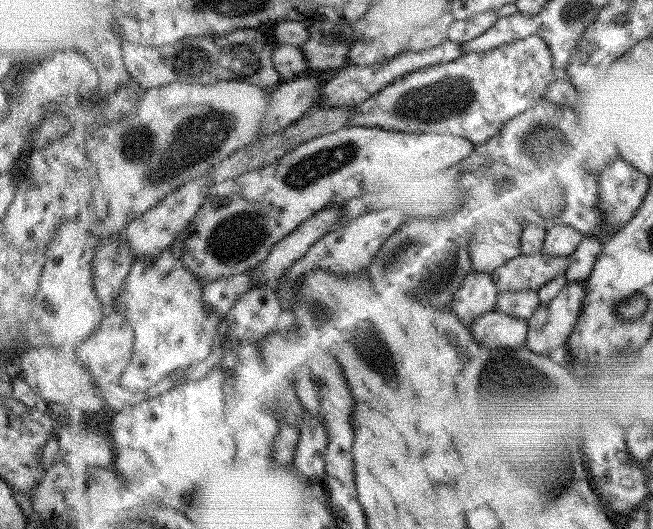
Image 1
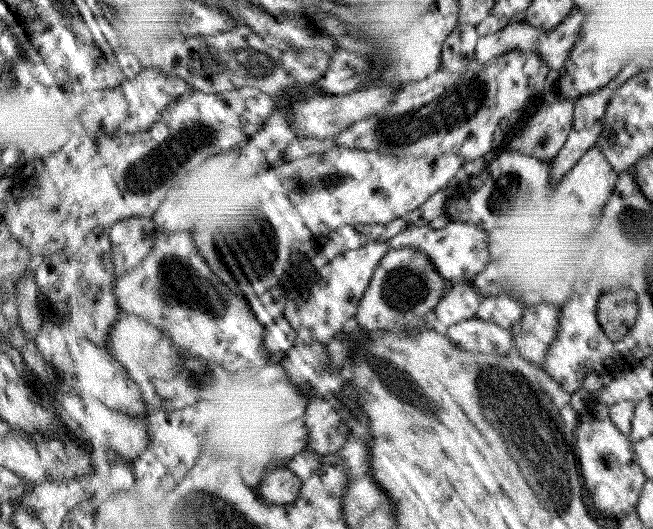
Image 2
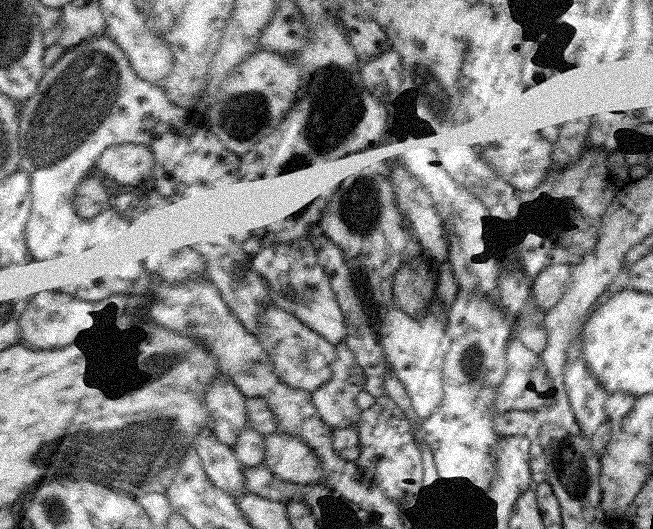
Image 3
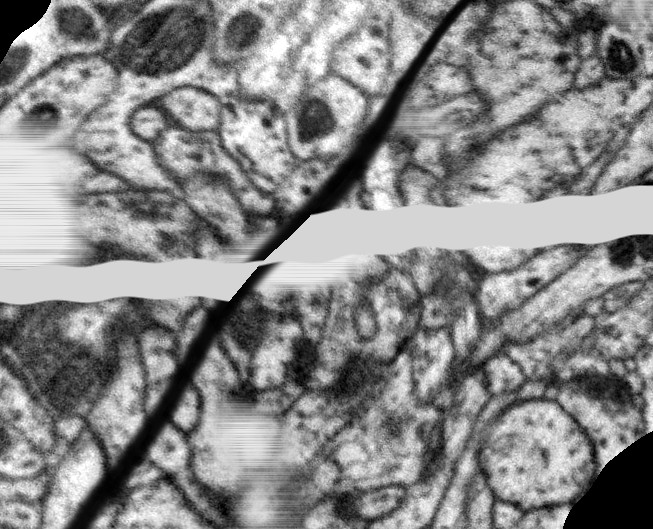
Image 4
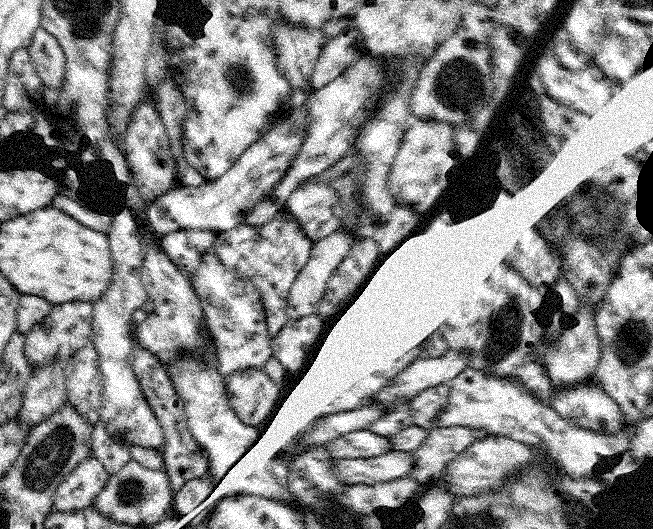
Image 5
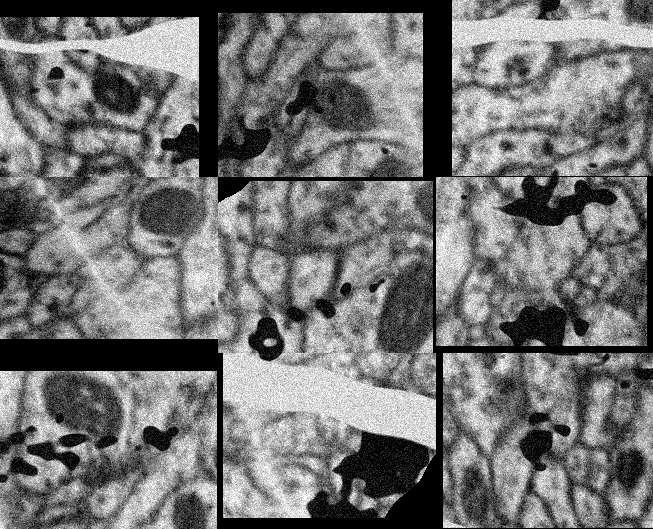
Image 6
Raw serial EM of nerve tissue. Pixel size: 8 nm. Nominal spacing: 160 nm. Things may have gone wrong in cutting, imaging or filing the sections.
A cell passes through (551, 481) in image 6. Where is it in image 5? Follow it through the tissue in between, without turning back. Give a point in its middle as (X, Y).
(395, 465)

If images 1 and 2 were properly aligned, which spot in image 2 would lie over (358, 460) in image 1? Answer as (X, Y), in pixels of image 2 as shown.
(355, 448)

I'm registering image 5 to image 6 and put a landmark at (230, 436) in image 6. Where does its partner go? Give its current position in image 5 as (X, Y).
(137, 243)

